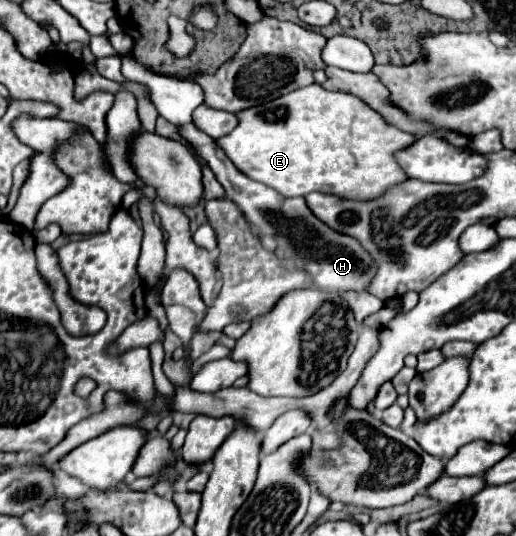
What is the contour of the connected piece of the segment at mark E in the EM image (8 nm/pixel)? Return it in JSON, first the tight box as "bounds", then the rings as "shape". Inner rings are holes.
{"bounds":[214,84,414,200],"shape":[[[318,84],[298,88],[272,102],[242,110],[236,114],[238,126],[214,140],[220,150],[234,162],[248,178],[262,182],[282,196],[306,196],[310,192],[328,192],[350,200],[370,200],[380,196],[386,188],[404,182],[408,176],[394,160],[398,148],[414,142],[412,134],[386,124],[378,112],[368,108],[362,100],[344,92],[328,92]]]}

